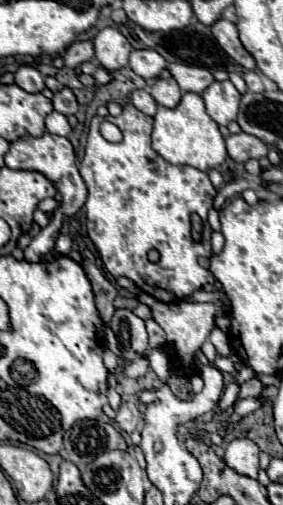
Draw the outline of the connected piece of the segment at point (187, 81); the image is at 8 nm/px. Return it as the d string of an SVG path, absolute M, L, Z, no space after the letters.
M169 65L171 75L175 77L175 81L179 83L179 87L183 91L191 91L191 93L203 93L215 79L211 75L211 71L203 69L203 67L191 67L191 65Z

